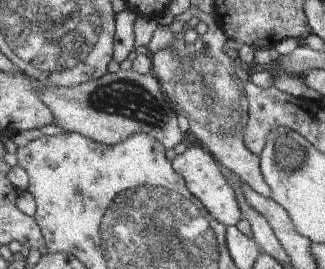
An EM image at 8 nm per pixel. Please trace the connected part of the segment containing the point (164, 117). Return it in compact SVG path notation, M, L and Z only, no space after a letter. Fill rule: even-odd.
M120 69L117 73L108 72L98 79L71 88L46 85L40 81L38 83L41 91L43 91L43 102L54 113L54 124L64 129L64 131L76 132L87 136L88 139L108 145L119 144L134 134L147 133L168 149L176 147L184 137L184 132L178 126L177 114L162 91L157 77L153 74L143 76L133 69Z

